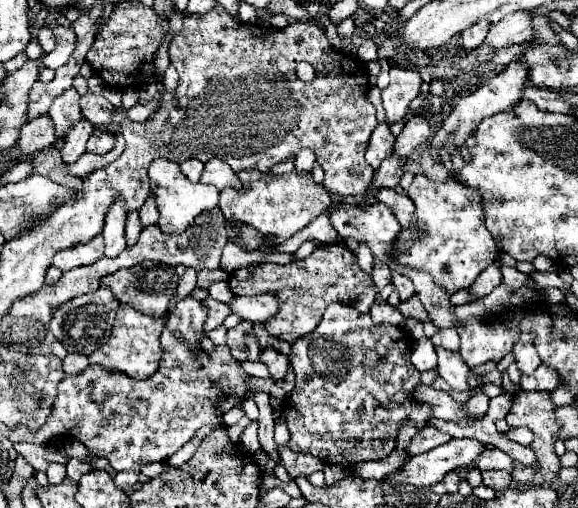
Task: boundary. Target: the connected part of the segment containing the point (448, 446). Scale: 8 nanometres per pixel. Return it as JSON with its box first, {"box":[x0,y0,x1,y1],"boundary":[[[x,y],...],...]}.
{"box":[384,440,484,488],"boundary":[[[450,440],[442,446],[436,446],[424,454],[410,456],[394,474],[384,476],[384,482],[390,484],[412,484],[418,488],[428,488],[434,482],[440,482],[444,474],[460,466],[468,466],[484,450],[478,440]]]}

